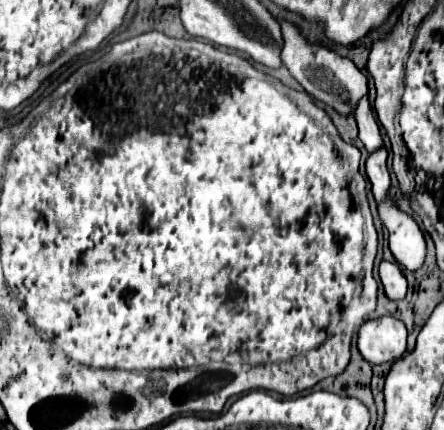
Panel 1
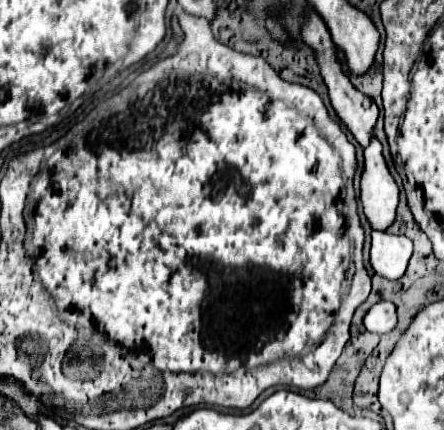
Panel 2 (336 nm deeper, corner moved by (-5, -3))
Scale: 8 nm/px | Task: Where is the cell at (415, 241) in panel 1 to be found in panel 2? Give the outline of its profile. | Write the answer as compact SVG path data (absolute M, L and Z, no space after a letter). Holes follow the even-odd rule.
M373 139L363 149L363 173L361 173L361 203L363 213L373 229L385 231L395 221L395 209L399 203L399 189L387 169L381 155L381 143Z

